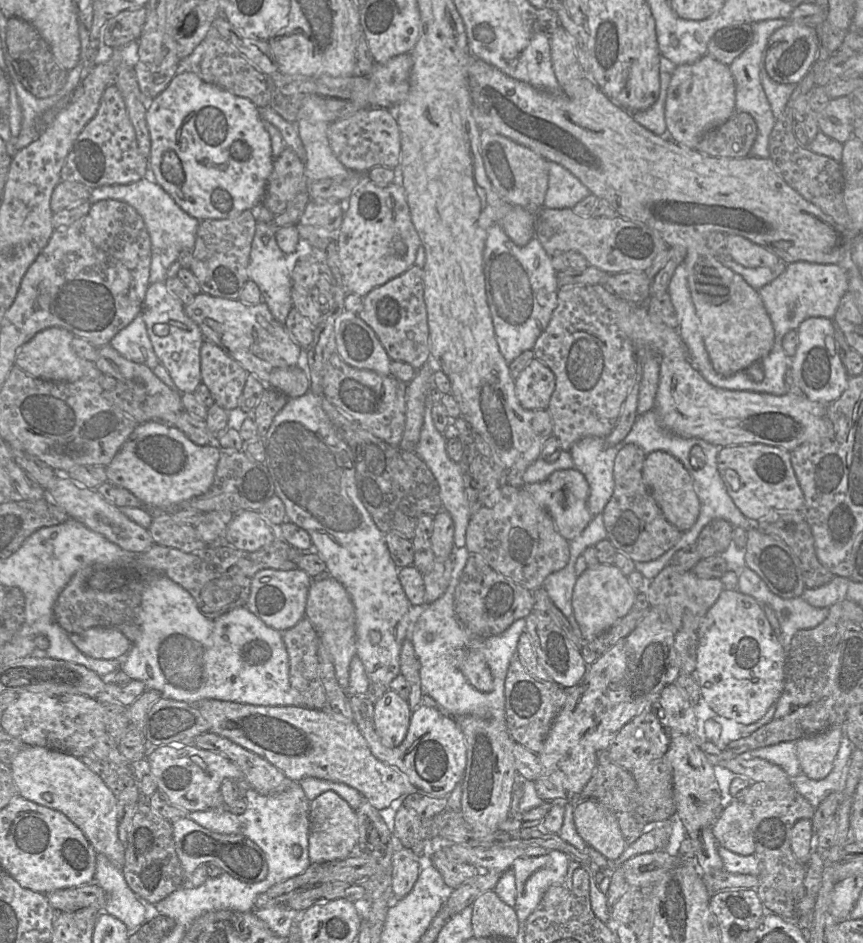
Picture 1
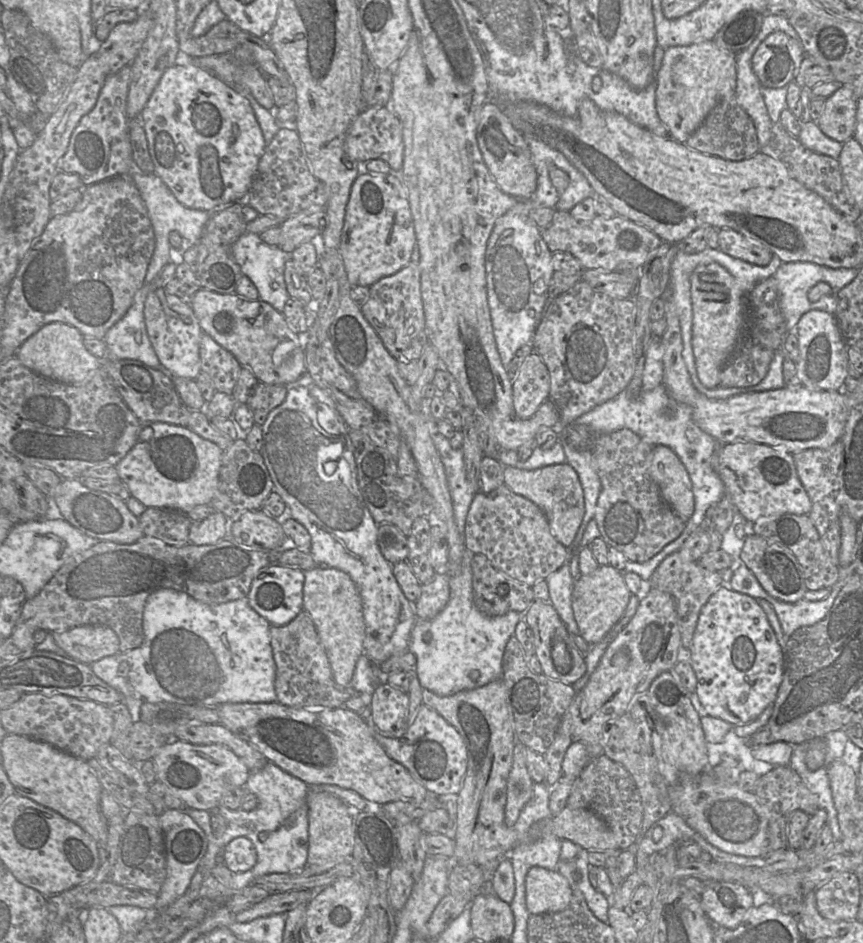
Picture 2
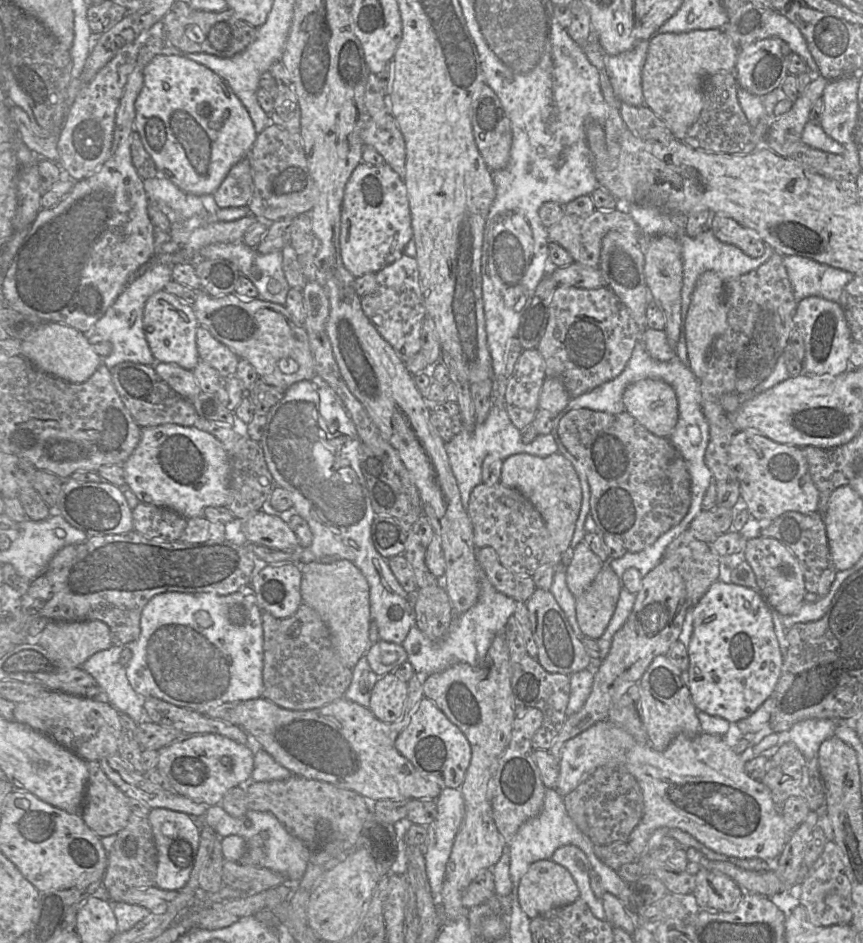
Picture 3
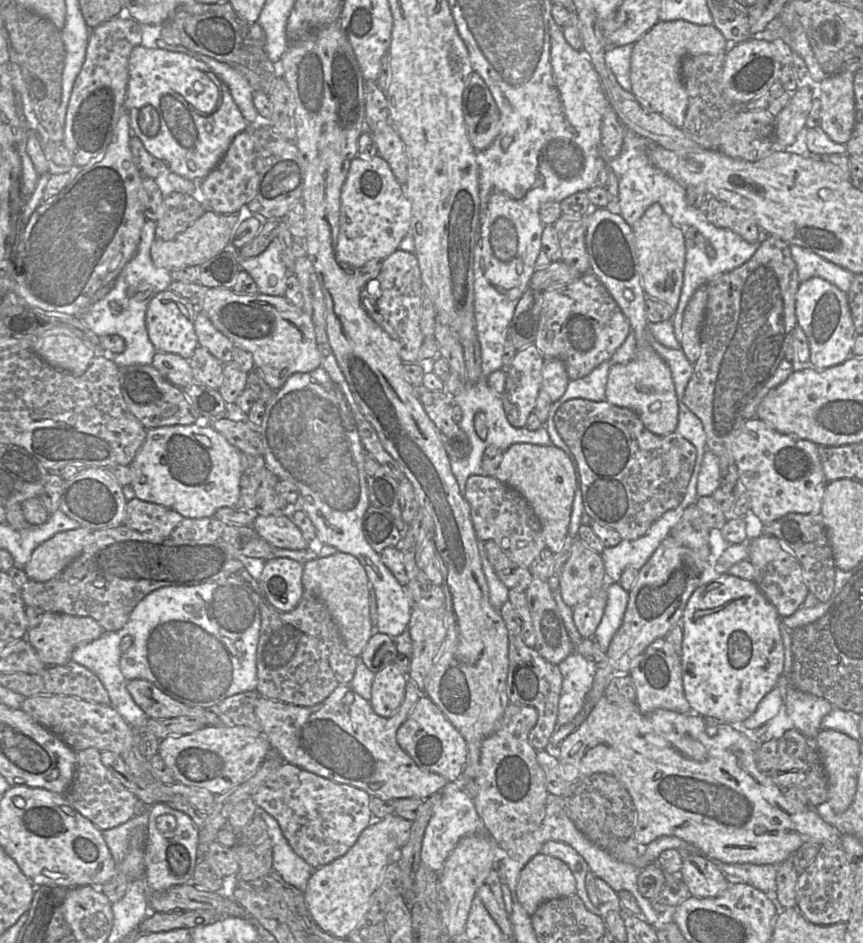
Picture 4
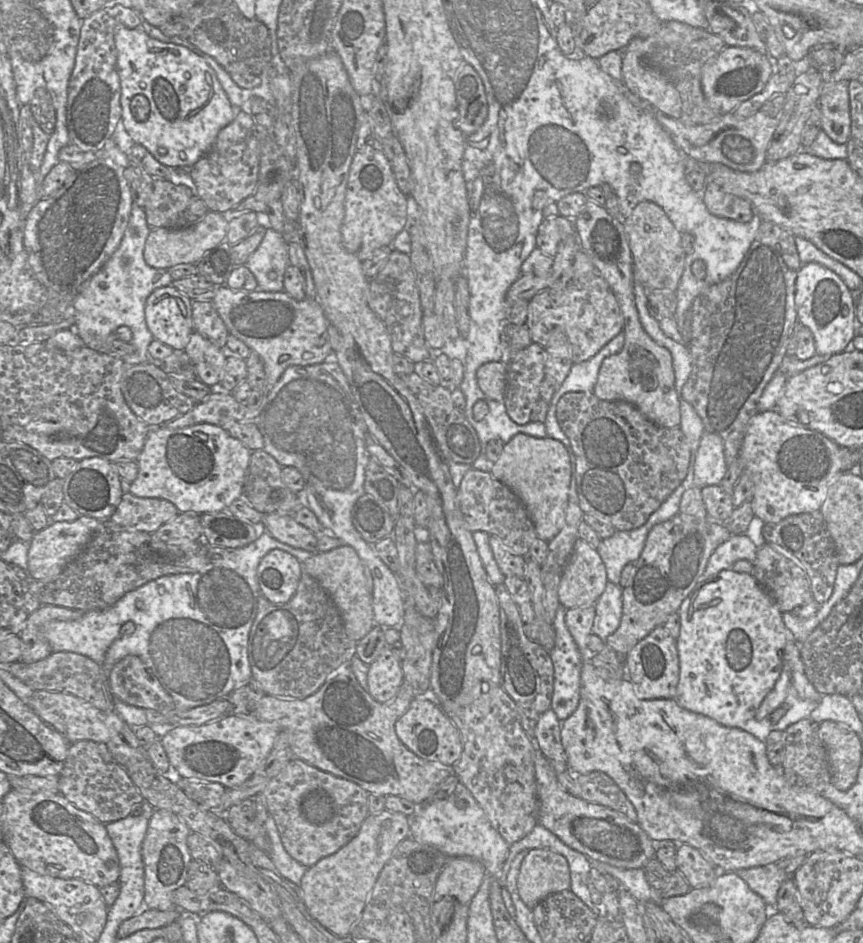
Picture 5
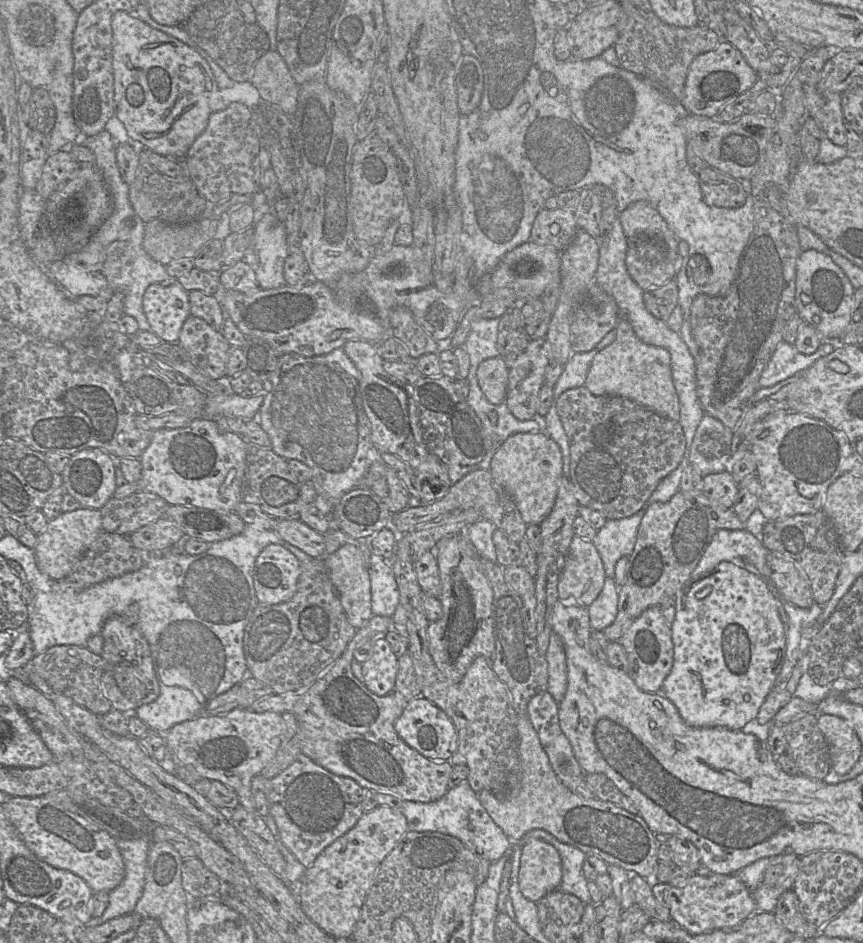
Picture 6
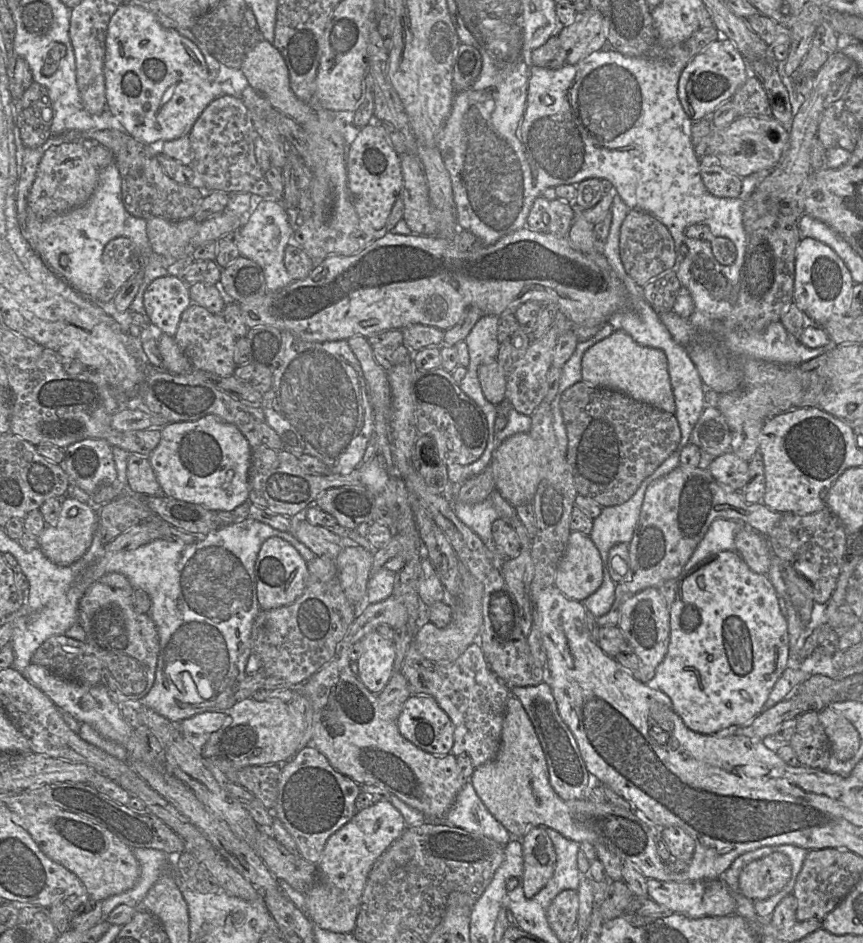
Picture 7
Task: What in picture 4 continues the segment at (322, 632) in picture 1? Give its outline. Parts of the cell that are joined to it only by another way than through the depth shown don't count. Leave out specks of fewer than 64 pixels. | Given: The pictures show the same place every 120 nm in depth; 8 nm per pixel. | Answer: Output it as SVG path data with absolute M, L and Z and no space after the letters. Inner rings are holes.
M337 552L303 564L304 590L320 599L327 607L349 653L360 657L372 635L378 632L372 625L369 605L369 579L360 561L353 555Z

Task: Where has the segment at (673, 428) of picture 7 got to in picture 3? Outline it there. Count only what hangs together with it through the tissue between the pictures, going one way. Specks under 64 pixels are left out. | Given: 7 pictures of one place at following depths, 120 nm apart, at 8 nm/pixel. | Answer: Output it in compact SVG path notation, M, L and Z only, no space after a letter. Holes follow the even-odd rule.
M587 408L570 410L559 421L558 435L567 451L584 466L590 487L589 515L596 524L597 532L595 533L599 533L600 535L608 534L619 540L628 552L637 553L651 546L661 535L678 525L687 514L691 503L691 483L689 486L682 486L680 483L674 483L667 475L669 463L678 454L676 448L668 437L660 437L651 433L627 411L623 411L619 414L610 414L601 411L593 411Z

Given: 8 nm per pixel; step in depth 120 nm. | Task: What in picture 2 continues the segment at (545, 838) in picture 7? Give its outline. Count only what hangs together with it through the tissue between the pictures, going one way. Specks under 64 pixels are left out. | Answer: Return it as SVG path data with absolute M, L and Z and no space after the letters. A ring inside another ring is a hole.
M532 867L526 876L525 894L530 915L537 915L565 910L570 904L572 890L558 871Z

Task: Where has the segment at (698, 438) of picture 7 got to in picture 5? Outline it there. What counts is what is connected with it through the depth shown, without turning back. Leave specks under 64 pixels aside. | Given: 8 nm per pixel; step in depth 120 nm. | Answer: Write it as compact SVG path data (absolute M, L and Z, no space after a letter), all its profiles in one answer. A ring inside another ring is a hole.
M705 431L696 453L693 484L697 487L719 485L727 469L722 438Z

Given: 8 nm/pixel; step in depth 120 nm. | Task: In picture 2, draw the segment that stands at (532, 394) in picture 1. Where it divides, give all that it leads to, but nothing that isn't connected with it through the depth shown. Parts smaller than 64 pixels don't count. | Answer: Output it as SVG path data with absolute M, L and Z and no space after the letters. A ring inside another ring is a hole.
M532 352L523 361L519 373L512 381L512 399L519 419L531 418L539 406L549 399L550 376L541 357Z

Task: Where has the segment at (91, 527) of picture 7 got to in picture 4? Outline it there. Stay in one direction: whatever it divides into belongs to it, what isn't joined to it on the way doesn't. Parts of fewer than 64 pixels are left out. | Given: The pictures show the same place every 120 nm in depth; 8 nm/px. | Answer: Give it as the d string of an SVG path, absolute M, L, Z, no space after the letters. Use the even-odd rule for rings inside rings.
M84 527L59 532L40 544L24 566L29 580L46 582L64 570L89 544L92 530Z

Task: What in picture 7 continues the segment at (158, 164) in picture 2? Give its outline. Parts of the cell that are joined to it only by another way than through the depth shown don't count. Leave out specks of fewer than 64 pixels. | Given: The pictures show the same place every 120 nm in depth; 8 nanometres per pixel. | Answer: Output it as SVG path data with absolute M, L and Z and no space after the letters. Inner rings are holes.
M134 2L122 3L108 24L106 103L133 138L150 145L188 135L203 110L222 95L222 88L210 81L204 57L192 41L162 26L152 4Z

